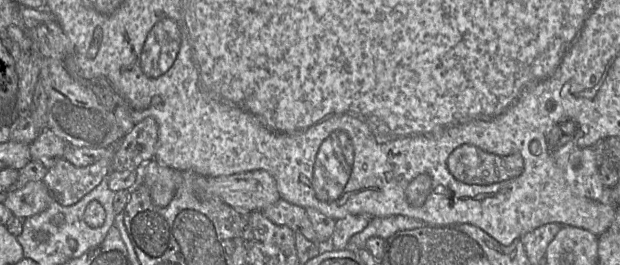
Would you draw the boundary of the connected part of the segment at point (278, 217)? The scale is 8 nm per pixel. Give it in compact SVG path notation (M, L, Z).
M280 199L260 212L271 222L280 226L287 226L294 233L301 233L310 242L319 246L322 245L318 242L305 208Z

